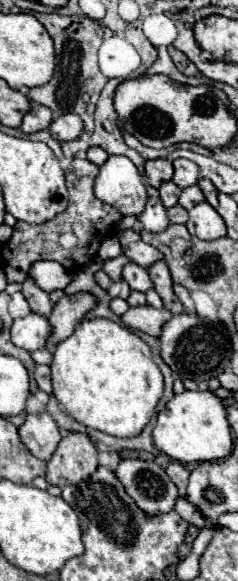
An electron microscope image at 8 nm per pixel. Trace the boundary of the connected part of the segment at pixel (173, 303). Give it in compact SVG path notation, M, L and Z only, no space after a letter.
M158 260L156 264L152 264L148 268L150 272L150 278L154 282L154 290L160 294L162 302L164 302L164 308L168 308L172 314L182 314L184 308L182 308L182 302L176 298L174 290L172 290L172 276L170 276L170 270L166 266L164 260Z

